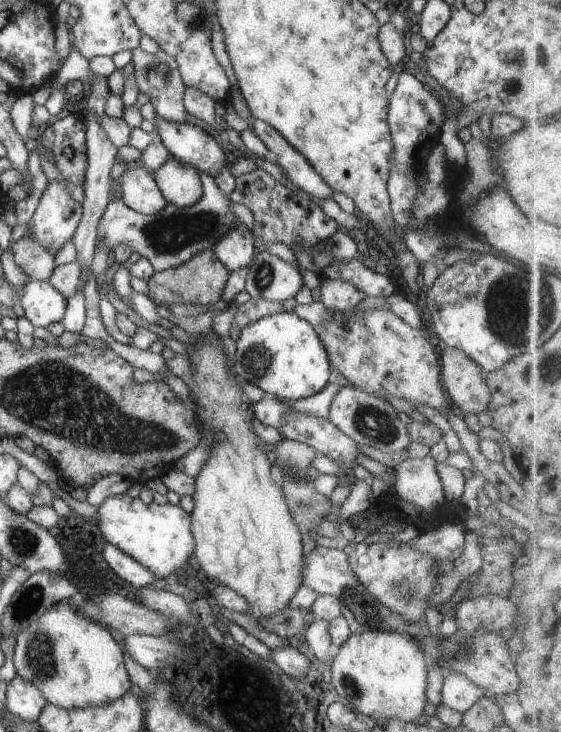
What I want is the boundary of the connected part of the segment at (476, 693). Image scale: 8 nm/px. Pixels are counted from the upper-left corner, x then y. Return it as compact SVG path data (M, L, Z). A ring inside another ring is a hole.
M450 671L443 681L441 702L448 708L464 714L469 711L482 697L486 697L486 689L479 687L465 674Z

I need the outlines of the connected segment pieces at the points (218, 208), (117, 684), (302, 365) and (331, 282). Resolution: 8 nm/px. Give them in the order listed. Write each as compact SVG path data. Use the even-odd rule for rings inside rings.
M199 172L203 195L189 207L178 208L167 204L160 212L143 215L129 209L121 200L110 201L97 224L97 237L104 238L112 250L126 246L139 252L144 259L153 264L155 272L180 266L199 252L212 249L229 233L240 220L232 213L233 204L229 196L224 196L214 183L211 174ZM129 242L129 243L120 243Z
M75 598L53 604L16 636L12 660L15 671L38 687L51 705L79 709L112 702L132 689L123 648L104 625L77 609Z
M294 312L263 316L260 320L255 320L252 324L241 328L236 346L233 371L239 382L257 386L259 390L266 394L273 394L280 401L305 399L319 393L329 384L331 366L327 350L322 344L319 333L312 323L301 319Z
M324 279L320 294L326 308L335 313L345 313L353 309L366 297L357 286L342 279Z

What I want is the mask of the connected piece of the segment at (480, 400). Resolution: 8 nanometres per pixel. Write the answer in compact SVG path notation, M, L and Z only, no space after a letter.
M446 347L440 352L441 379L451 404L461 414L478 414L488 409L490 387L486 384L485 373L463 350Z

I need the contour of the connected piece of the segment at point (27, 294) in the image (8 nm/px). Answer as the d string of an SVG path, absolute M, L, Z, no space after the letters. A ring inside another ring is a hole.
M28 280L21 288L20 295L24 316L34 327L47 328L65 315L67 300L49 281Z

